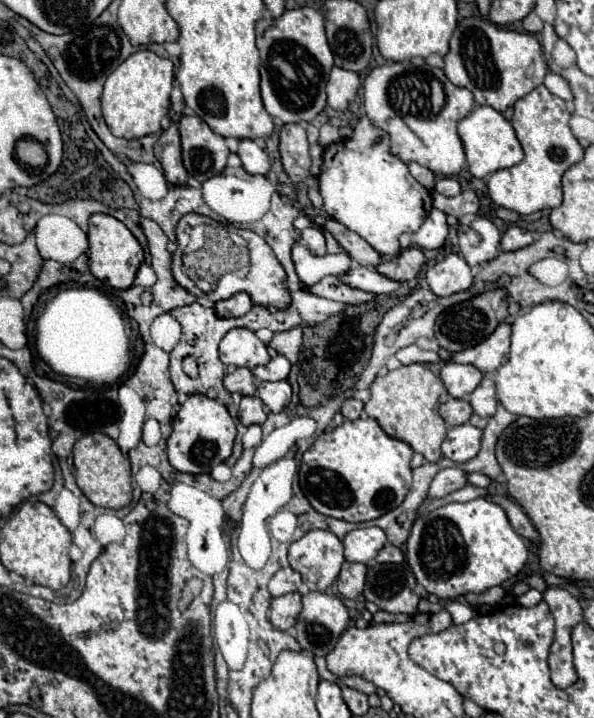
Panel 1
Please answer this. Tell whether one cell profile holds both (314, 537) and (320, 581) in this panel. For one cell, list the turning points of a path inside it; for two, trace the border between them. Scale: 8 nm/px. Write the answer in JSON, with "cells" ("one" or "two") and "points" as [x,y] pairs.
{"cells":"one","points":[[312,544],[323,563],[326,580]]}

